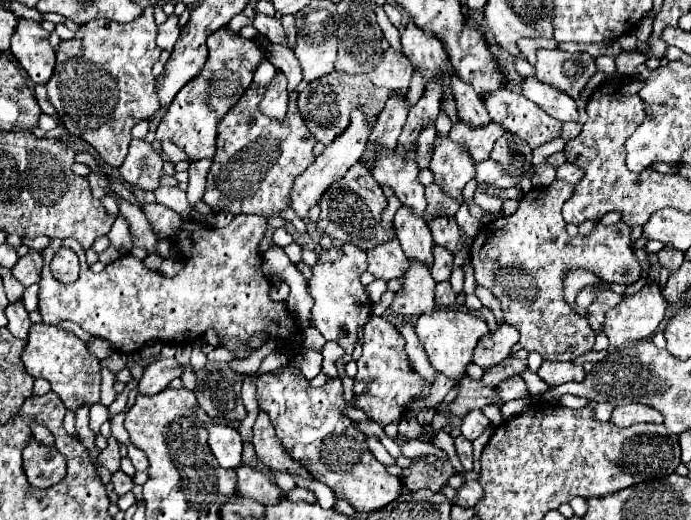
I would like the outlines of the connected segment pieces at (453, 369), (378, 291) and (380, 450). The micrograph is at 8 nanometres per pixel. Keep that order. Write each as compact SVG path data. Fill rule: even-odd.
M435 307L433 313L423 313L417 319L415 331L425 347L429 363L443 375L447 375L451 379L461 379L465 375L465 367L471 363L471 355L477 345L477 339L481 339L489 331L489 327L483 319L479 319L477 315L473 315L469 311L465 313L461 309Z
M375 279L375 281L373 281L373 283L369 283L365 289L367 289L369 299L371 299L373 303L377 303L377 301L381 299L381 295L387 291L387 283L385 283L385 281L381 281L381 279Z
M375 436L367 437L367 444L369 450L373 453L373 455L375 455L375 458L380 463L383 463L383 465L386 466L395 464L393 457L390 454L388 454L384 446Z

